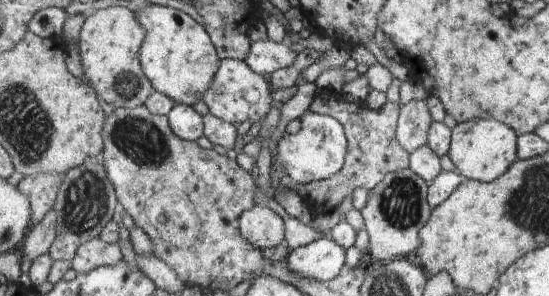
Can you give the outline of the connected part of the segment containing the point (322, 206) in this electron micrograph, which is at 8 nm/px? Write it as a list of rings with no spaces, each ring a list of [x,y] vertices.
[[[331,91],[315,96],[308,110],[341,120],[352,140],[352,146],[344,167],[335,176],[297,188],[297,193],[304,203],[317,209],[318,213],[326,209],[335,210],[349,194],[353,196],[357,188],[366,188],[371,192],[389,173],[409,169],[411,154],[405,150],[396,135],[401,109],[402,105],[399,102],[386,102],[378,111],[370,110],[363,104],[349,102],[343,93]]]

